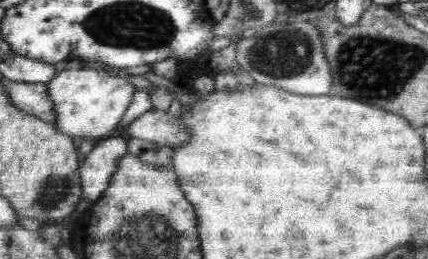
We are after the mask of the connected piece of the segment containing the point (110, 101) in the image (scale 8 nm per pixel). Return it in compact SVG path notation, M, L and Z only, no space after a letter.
M79 65L59 71L47 85L58 112L55 126L59 131L78 140L88 137L97 141L119 128L119 122L127 112L130 102L133 102L134 94L139 91L133 83L129 83L127 77L121 78L103 69L83 68Z

